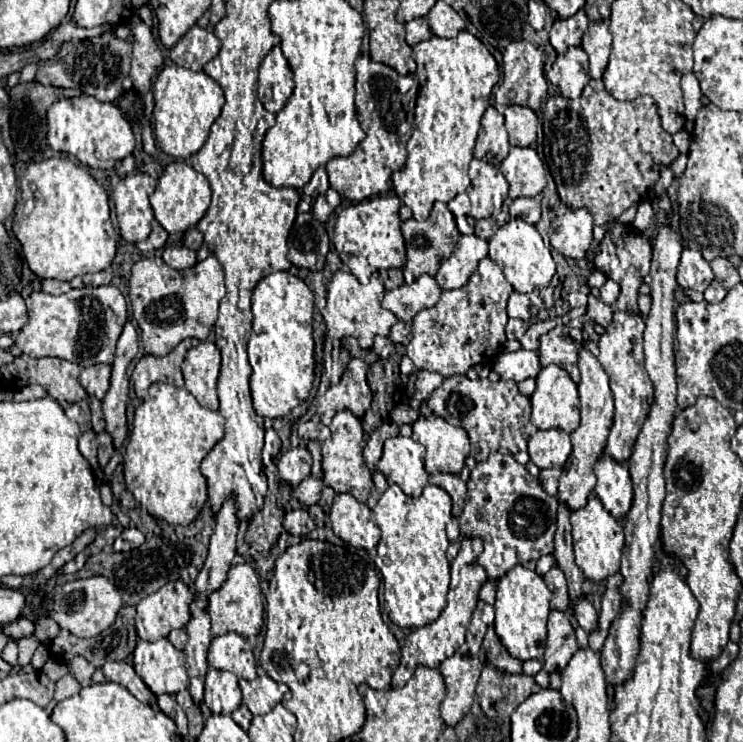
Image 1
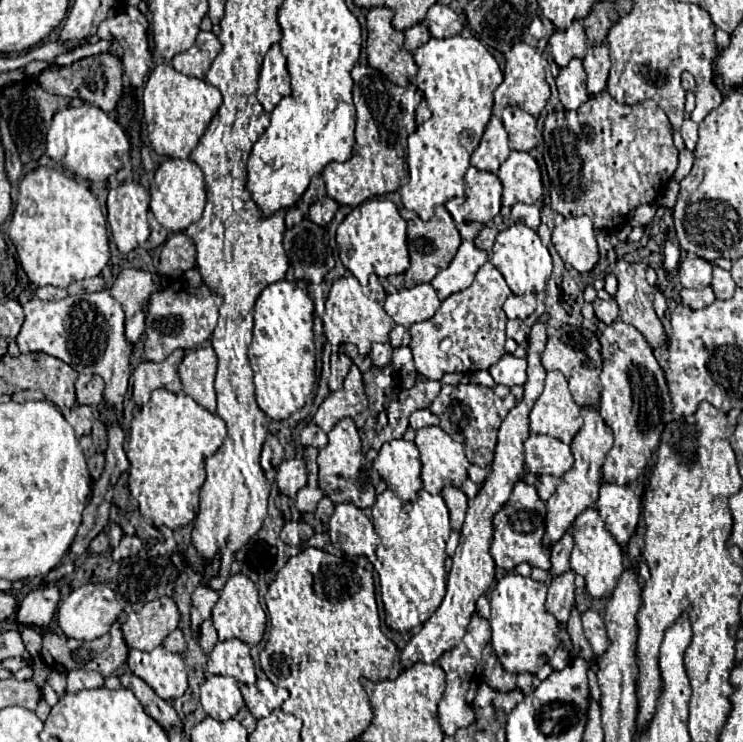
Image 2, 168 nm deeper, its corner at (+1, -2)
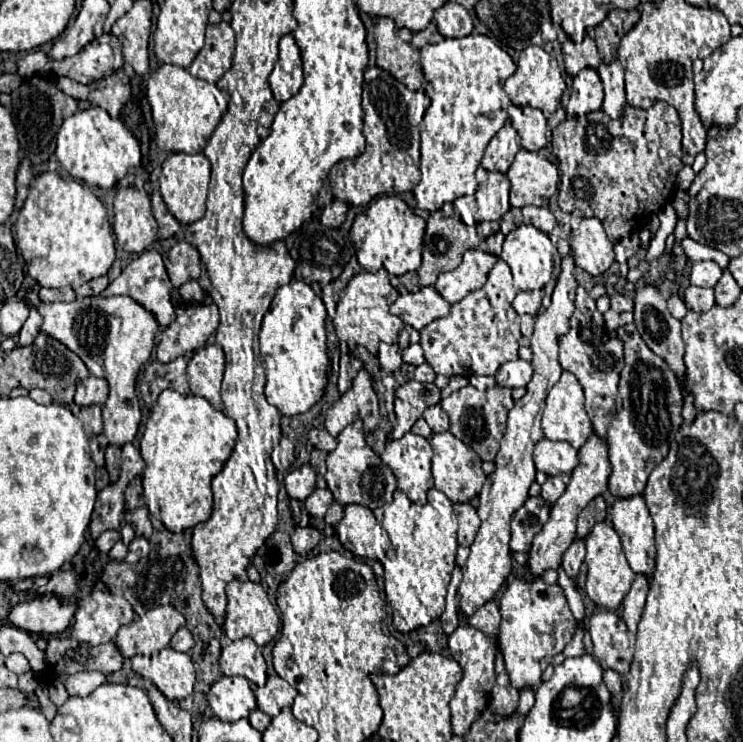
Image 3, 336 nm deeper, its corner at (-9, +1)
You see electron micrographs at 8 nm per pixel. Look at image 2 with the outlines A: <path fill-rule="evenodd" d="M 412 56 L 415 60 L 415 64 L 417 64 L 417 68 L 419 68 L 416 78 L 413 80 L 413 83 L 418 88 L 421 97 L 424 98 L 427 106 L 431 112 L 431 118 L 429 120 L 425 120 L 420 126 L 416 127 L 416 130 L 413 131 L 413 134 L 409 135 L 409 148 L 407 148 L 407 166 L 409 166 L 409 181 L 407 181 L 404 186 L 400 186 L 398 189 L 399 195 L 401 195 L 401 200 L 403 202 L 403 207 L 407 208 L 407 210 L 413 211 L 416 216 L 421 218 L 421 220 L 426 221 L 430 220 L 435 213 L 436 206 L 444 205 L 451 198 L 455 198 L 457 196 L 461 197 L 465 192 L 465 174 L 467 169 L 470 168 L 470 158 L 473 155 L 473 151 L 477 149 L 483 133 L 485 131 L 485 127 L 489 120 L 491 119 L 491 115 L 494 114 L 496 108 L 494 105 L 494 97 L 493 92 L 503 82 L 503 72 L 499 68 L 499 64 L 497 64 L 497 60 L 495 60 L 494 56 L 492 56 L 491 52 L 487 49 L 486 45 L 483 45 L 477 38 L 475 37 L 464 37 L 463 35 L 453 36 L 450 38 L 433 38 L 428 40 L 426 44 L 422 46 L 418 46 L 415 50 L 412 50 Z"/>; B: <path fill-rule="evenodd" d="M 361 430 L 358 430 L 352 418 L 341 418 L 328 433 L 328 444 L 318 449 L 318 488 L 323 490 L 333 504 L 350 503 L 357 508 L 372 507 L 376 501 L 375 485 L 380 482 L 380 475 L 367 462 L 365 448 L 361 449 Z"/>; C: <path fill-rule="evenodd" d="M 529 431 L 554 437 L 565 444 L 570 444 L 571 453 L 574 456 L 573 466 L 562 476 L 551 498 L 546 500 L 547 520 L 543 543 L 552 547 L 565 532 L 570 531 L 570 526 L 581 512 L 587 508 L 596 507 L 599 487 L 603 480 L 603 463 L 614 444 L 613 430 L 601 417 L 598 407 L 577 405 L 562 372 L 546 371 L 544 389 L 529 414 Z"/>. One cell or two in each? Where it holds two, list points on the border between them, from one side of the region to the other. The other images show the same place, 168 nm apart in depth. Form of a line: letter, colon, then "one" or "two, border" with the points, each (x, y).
A: one
B: one
C: two, border (580, 407), (579, 410), (583, 422), (570, 443)

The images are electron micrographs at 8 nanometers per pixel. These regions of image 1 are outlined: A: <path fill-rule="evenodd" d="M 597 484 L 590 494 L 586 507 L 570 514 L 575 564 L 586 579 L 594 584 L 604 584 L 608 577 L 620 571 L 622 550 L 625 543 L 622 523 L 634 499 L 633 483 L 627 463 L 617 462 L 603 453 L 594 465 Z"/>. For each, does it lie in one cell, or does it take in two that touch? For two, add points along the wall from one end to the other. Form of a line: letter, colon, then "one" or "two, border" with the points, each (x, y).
A: two, border (593, 492), (603, 507), (621, 523)

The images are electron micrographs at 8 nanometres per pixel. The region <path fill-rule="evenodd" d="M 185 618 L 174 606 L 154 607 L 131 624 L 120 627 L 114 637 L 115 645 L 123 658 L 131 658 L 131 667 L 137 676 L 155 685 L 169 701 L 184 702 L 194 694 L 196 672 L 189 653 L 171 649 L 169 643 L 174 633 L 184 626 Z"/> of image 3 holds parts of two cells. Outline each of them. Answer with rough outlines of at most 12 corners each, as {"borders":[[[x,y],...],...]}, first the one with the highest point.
{"borders":[[[174,606],[154,607],[114,637],[123,658],[169,646],[185,618]],[[167,646],[133,656],[137,676],[169,701],[194,694],[196,672],[189,653]]]}

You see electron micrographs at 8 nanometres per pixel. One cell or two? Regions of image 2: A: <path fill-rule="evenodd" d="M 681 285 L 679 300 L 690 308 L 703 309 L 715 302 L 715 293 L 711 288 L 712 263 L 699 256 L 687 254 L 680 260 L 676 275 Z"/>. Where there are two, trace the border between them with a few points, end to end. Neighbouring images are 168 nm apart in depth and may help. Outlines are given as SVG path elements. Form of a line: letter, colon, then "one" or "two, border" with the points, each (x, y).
A: two, border (709, 285), (699, 288), (681, 289)

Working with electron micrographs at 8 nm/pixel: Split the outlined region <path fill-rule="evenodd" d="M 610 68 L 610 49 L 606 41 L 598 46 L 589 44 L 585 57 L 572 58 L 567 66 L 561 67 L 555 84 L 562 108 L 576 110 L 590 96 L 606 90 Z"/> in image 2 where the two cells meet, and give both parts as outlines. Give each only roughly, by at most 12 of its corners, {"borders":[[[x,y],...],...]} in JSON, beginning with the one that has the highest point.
{"borders":[[[608,43],[589,44],[582,62],[589,95],[606,90]],[[572,58],[555,78],[562,108],[589,99],[582,59]]]}

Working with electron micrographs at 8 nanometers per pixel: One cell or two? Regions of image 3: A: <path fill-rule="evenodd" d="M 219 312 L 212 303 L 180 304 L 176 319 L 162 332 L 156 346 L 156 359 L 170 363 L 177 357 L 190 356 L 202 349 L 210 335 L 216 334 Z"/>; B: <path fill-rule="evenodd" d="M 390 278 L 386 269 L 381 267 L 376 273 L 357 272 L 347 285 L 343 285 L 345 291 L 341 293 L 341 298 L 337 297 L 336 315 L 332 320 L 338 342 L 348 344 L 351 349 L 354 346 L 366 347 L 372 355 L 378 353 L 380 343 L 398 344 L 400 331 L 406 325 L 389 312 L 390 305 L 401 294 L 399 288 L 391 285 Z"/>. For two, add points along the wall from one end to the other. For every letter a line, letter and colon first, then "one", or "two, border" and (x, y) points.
A: one
B: one

